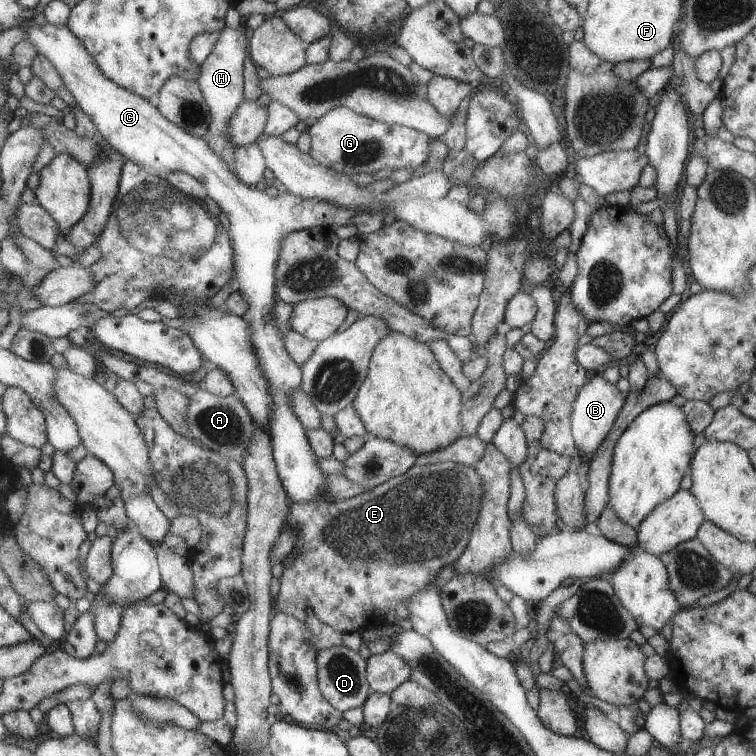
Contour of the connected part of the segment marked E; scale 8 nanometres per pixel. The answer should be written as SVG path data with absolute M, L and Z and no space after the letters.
M442 462L436 463L428 466L412 466L410 470L404 472L401 476L398 476L394 479L393 483L382 484L381 486L376 486L376 488L367 490L366 492L362 492L360 496L356 496L350 499L328 501L327 499L322 499L320 502L295 502L290 505L290 512L288 512L288 516L286 516L286 524L290 526L290 528L298 528L298 542L296 542L296 548L292 550L292 553L285 558L283 561L284 574L282 574L281 578L281 586L280 593L278 594L278 598L274 601L276 603L276 611L284 612L284 614L292 614L294 618L298 618L300 622L305 622L310 616L316 616L320 622L324 622L324 624L330 626L333 630L344 633L352 633L352 632L362 632L364 630L371 630L372 628L378 630L380 627L386 627L388 625L396 625L400 622L400 620L408 620L410 619L410 612L408 612L408 602L410 602L410 598L412 596L416 596L420 590L424 590L426 588L426 584L430 584L430 582L435 582L436 576L438 576L438 572L440 572L440 568L444 568L444 566L448 566L448 564L454 563L466 550L466 546L468 546L468 542L470 539L471 529L476 526L476 520L478 520L478 512L480 512L480 498L482 498L482 494L484 494L484 488L482 488L482 478L480 478L480 474L476 472L473 467L464 466L464 464L455 464L454 462Z

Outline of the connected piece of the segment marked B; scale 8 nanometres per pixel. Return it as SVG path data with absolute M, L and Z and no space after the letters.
M600 371L580 388L580 393L574 400L574 404L572 404L573 412L571 417L572 436L576 442L579 458L589 459L592 454L596 454L602 440L612 430L612 426L620 410L624 407L626 399L627 397L618 390L616 384L610 384L610 382L604 380Z

